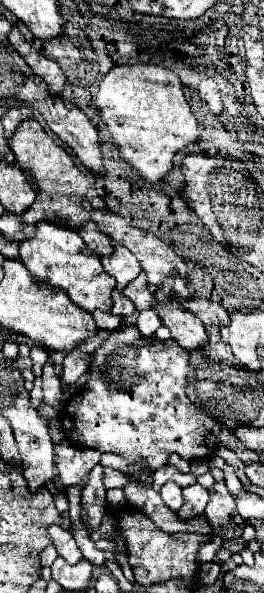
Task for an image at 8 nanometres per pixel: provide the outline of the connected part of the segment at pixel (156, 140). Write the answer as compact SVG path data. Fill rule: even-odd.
M155 64L119 66L105 74L99 84L97 112L125 164L133 166L143 180L159 184L175 166L175 154L197 144L199 124L173 70Z

